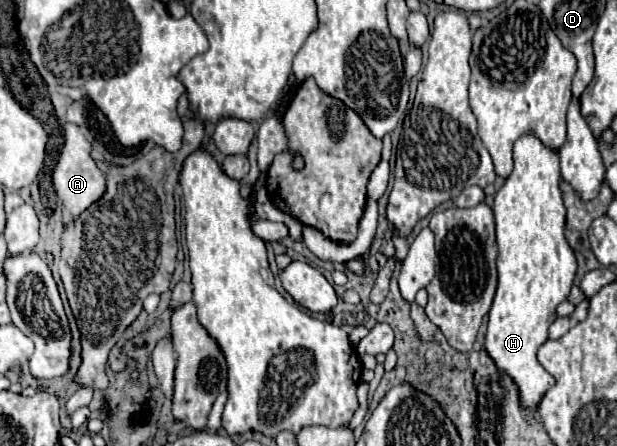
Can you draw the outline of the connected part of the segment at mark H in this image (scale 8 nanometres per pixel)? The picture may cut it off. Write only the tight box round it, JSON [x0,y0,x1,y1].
[485,132,577,412]

